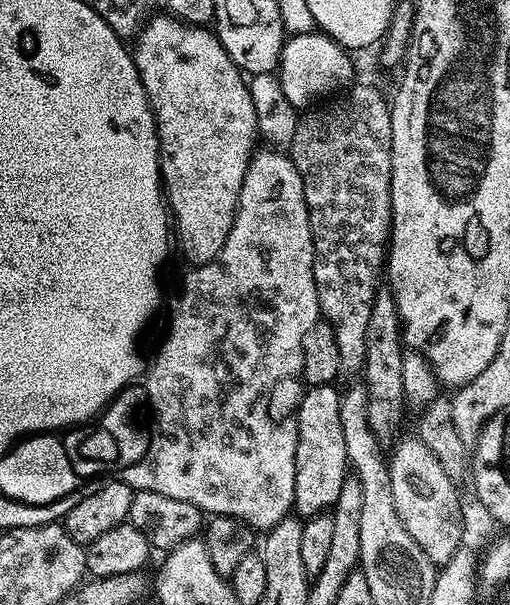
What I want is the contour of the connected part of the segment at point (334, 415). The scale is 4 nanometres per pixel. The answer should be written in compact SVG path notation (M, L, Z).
M335 384L313 385L300 398L296 412L296 474L292 504L301 518L316 517L331 510L342 492L342 483L349 477L346 438L342 435L340 414L341 390Z

